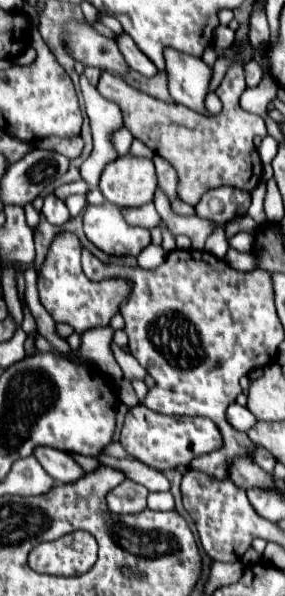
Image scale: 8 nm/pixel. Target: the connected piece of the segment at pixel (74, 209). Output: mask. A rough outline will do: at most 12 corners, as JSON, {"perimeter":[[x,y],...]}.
{"perimeter":[[69,195],[67,205],[71,217],[77,217],[87,205],[85,195]]}

